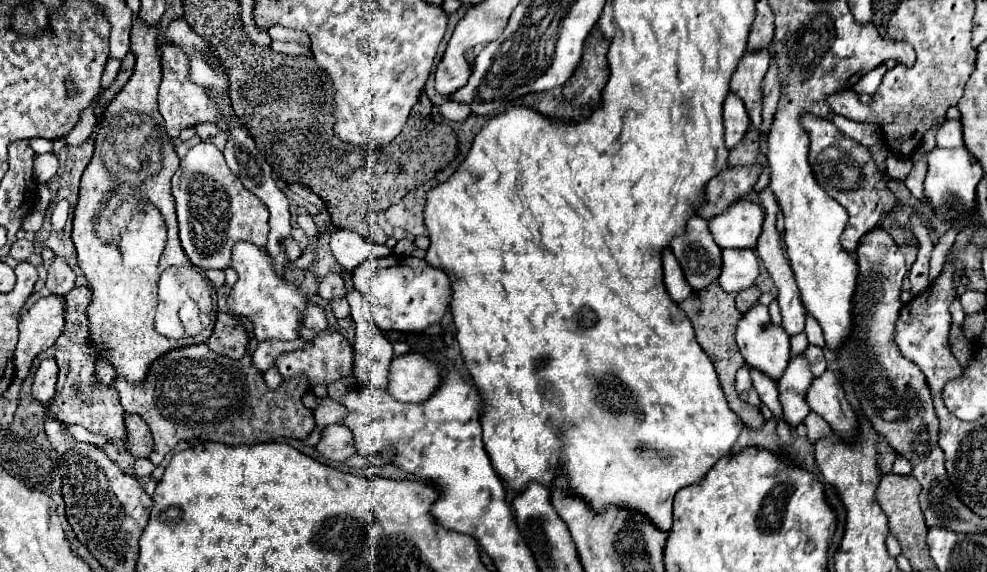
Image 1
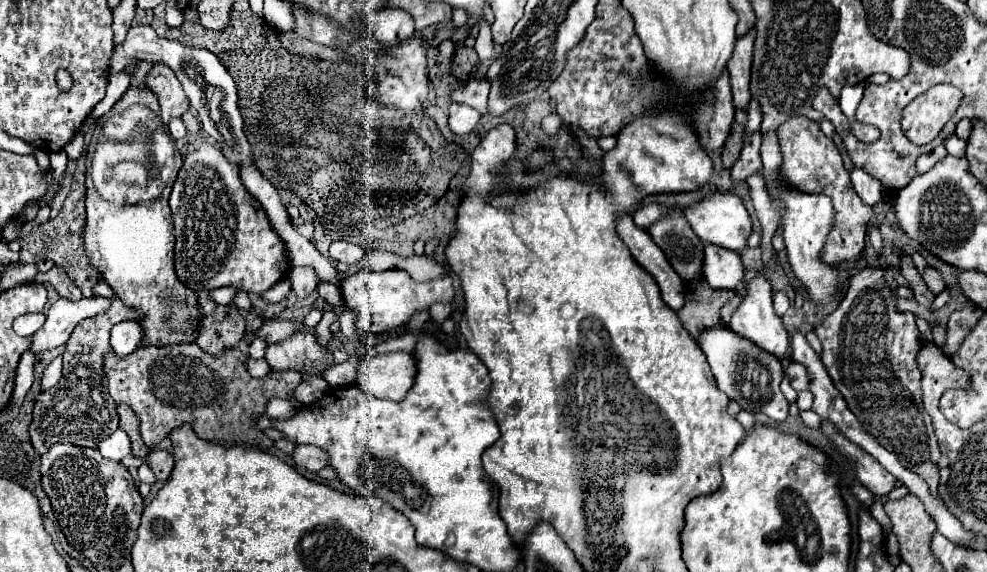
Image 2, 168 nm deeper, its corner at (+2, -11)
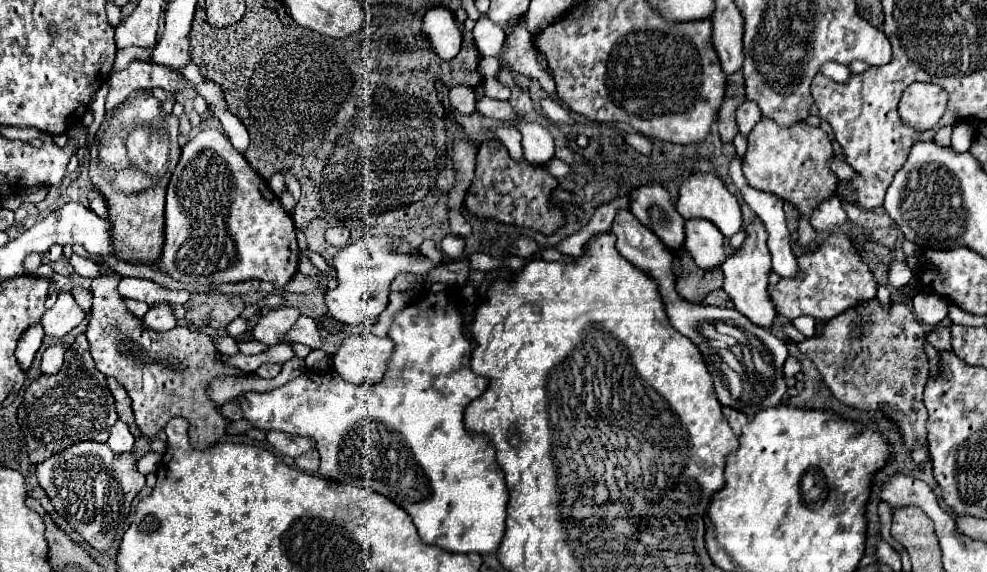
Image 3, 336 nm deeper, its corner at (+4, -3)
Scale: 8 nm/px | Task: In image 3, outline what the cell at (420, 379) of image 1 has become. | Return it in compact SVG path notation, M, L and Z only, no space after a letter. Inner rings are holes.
M372 333L350 335L332 355L336 373L348 383L376 383L382 381L388 357L392 355L392 341Z

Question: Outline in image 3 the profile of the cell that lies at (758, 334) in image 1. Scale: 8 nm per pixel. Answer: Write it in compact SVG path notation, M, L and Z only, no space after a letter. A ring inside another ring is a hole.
M756 217L744 227L744 233L746 233L746 239L740 245L740 249L722 263L722 271L724 271L724 287L722 289L732 299L734 307L740 313L744 313L752 323L756 323L760 327L770 327L776 319L776 309L774 309L774 305L768 297L768 291L766 291L768 273L772 269L770 251L768 251L768 245L766 245L768 231L766 231L764 223Z

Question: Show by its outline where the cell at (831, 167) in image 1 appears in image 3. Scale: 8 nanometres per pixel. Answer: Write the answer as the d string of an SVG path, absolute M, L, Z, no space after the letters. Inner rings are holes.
M764 117L748 135L748 149L742 165L744 177L750 183L750 187L774 193L780 199L790 201L798 207L800 245L810 245L814 241L816 231L808 223L808 217L816 205L832 197L836 191L836 177L828 169L830 157L832 157L832 143L828 135L820 127L810 127L804 121L792 127L780 127Z

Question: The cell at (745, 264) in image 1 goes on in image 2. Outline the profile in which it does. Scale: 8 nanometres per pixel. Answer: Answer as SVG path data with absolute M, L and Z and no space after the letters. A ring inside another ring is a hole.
M714 245L704 247L704 279L712 289L730 289L738 291L744 285L744 265L738 253L730 253L728 249L714 249Z

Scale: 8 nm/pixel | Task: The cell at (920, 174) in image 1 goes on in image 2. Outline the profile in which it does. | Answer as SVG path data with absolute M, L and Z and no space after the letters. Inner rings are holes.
M940 145L940 147L936 147L932 153L928 153L928 155L920 155L918 157L918 161L916 161L916 171L918 173L926 173L926 171L930 171L942 157L946 157L948 153L946 153L946 149L944 149L944 145Z

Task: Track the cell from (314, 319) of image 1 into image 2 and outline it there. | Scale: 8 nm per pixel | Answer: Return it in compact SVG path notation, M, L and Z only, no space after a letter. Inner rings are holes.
M266 321L260 329L258 329L258 337L264 339L266 343L282 343L286 339L290 339L292 335L298 333L298 323L296 321Z

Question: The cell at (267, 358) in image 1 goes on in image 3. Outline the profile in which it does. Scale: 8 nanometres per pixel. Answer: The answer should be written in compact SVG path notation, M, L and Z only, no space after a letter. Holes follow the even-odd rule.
M238 339L238 349L240 353L246 353L246 355L258 355L258 353L264 353L268 351L268 345L256 341L256 339Z

